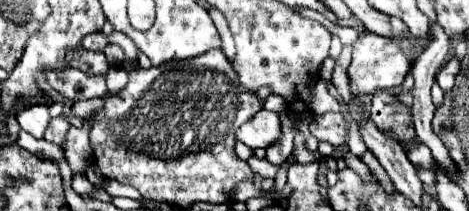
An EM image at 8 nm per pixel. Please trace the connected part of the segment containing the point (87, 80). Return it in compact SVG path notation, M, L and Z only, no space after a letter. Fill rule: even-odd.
M68 67L64 73L46 73L46 81L70 101L100 97L106 93L106 77L86 77L82 71Z

